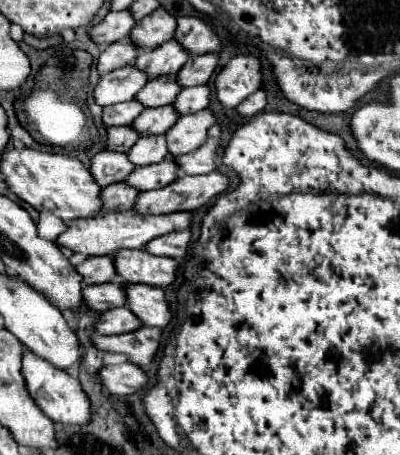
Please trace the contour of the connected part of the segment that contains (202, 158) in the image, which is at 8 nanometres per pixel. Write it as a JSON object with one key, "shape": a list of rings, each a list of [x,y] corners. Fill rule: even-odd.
{"shape":[[[213,125],[209,129],[209,139],[205,143],[205,147],[199,147],[197,151],[189,153],[189,155],[181,155],[175,161],[179,163],[179,167],[183,169],[185,175],[203,175],[203,173],[211,173],[215,169],[215,155],[221,143],[221,125]]]}

